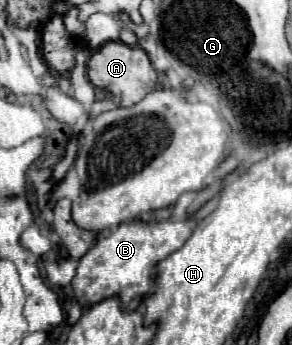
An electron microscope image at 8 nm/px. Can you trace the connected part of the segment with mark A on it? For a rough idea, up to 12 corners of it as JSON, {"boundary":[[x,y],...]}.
{"boundary":[[122,41],[100,45],[88,61],[92,85],[120,107],[158,83],[148,55]]}

